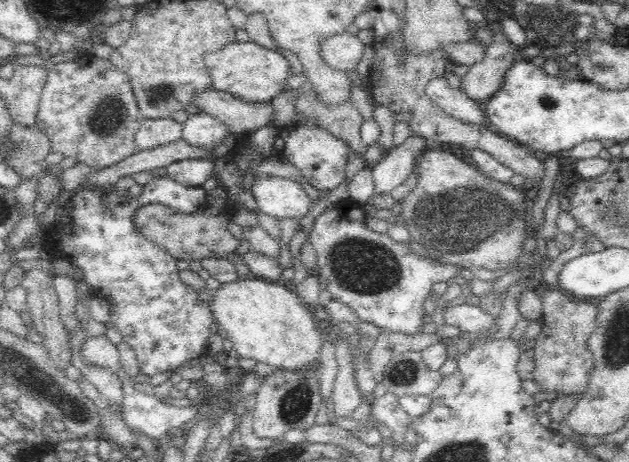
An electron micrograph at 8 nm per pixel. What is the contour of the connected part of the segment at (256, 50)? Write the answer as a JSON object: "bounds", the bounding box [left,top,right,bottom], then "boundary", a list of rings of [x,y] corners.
{"bounds":[205,44,291,104],"boundary":[[[231,44],[225,50],[221,50],[219,54],[209,54],[205,60],[205,68],[209,72],[213,90],[231,94],[239,100],[245,102],[255,102],[255,104],[269,104],[273,102],[273,98],[277,98],[283,90],[287,80],[291,78],[291,64],[285,56],[281,56],[279,52],[267,50],[261,44]]]}

